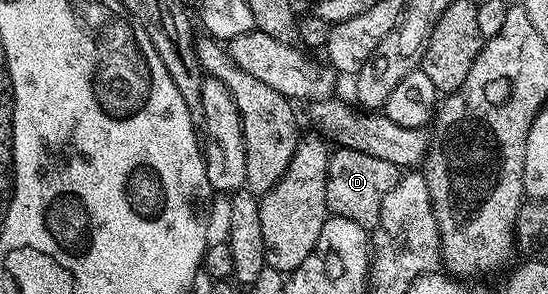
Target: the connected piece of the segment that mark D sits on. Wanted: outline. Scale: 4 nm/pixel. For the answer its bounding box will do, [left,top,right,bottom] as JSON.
[326,147,400,230]

